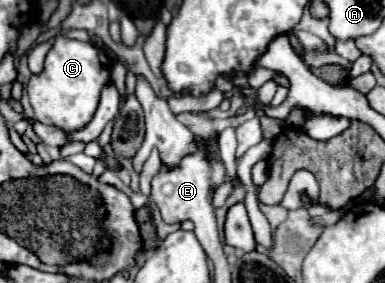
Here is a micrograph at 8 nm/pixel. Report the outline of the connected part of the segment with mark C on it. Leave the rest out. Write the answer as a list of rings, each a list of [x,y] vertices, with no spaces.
[[[56,36],[46,54],[44,70],[38,76],[32,76],[26,86],[30,104],[34,108],[34,120],[62,130],[78,130],[86,126],[96,112],[100,90],[110,80],[110,68],[112,64],[108,56],[94,44]]]

